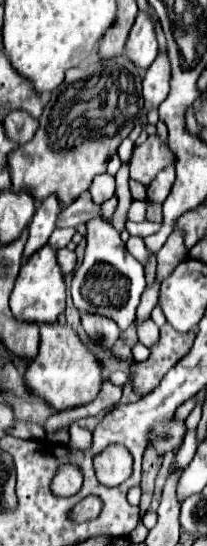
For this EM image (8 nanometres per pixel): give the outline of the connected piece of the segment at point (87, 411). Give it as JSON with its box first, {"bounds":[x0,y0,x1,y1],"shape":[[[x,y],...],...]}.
{"bounds":[81,382,121,418],"shape":[[[103,382],[103,388],[101,392],[97,394],[97,398],[85,406],[81,406],[81,412],[83,412],[83,418],[89,418],[89,416],[97,416],[101,410],[107,410],[107,408],[113,408],[121,398],[121,388],[119,386],[113,386],[111,382]]]}

